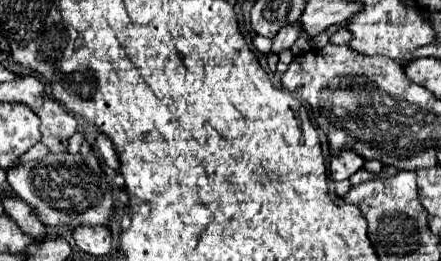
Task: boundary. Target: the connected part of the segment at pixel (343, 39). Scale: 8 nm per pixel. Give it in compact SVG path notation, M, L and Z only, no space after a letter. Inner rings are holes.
M341 27L341 29L337 29L335 35L331 35L329 43L333 43L333 45L349 45L351 39L353 39L353 33L349 29L343 29Z

